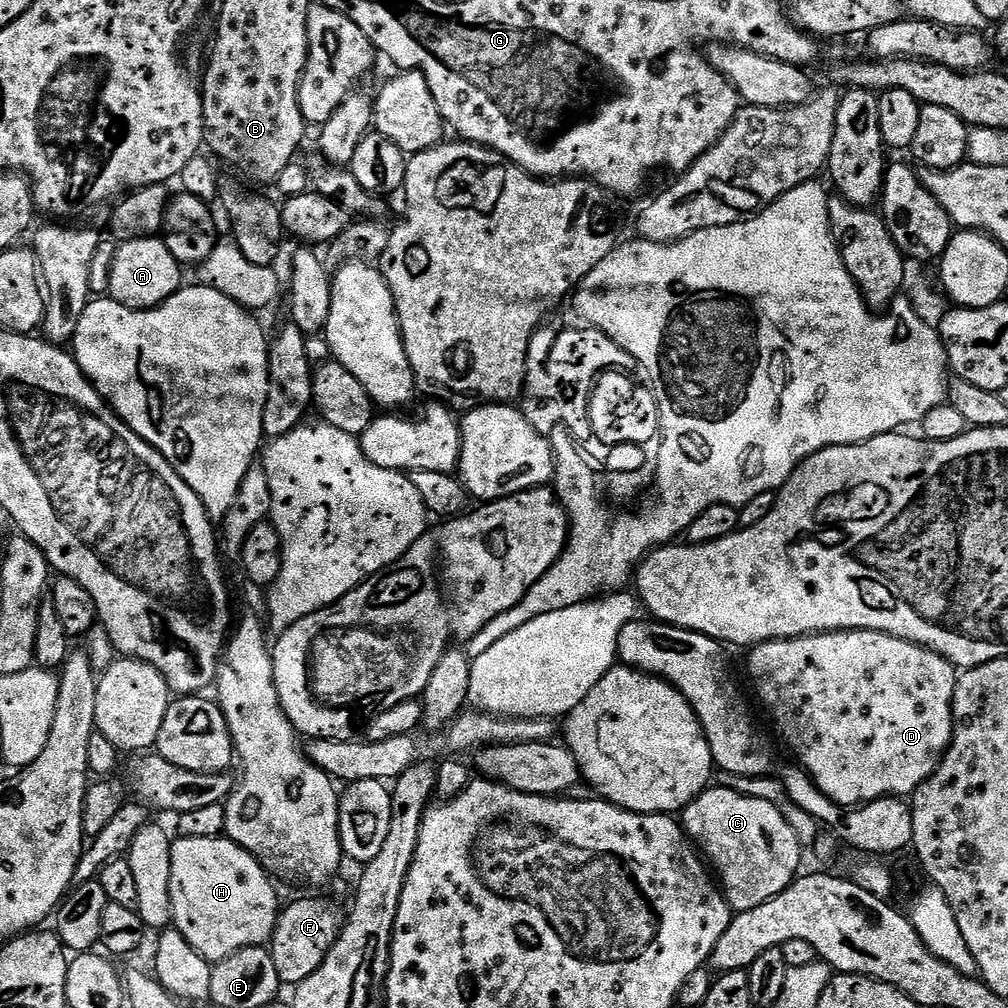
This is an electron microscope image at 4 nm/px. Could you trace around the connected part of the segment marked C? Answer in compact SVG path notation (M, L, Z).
M709 786L688 803L688 807L683 809L683 816L682 827L687 832L689 840L698 845L699 851L707 857L710 864L712 859L711 867L714 872L716 867L715 875L722 885L723 894L728 899L733 913L754 910L754 906L762 906L762 902L782 894L782 890L789 888L801 871L802 847L795 837L794 830L775 804L762 801L760 798L748 797L734 789Z

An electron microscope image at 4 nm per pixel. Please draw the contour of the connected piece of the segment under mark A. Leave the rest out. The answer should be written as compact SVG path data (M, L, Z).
M163 239L125 240L117 247L114 266L110 270L107 295L127 308L159 308L182 287L182 265L166 247Z

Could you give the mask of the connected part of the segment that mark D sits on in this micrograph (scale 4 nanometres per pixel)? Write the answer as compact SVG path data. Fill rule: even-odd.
M861 628L842 632L817 632L815 636L799 636L793 640L767 640L764 644L755 645L749 652L752 652L748 656L748 672L752 675L752 684L756 687L761 702L768 707L777 730L784 735L785 742L800 759L797 760L799 767L808 773L809 778L818 786L818 790L822 790L826 798L839 804L841 809L852 810L883 796L911 797L912 793L917 792L936 773L938 766L943 762L954 731L952 703L958 679L956 665L945 656L940 656L921 644L911 644L909 640L885 632L871 632Z

